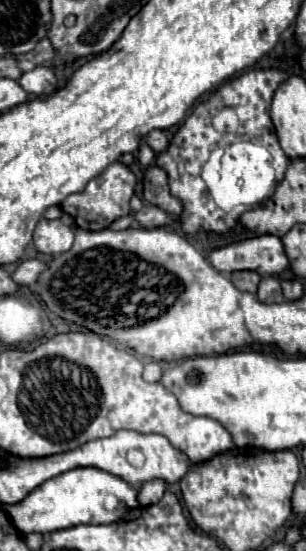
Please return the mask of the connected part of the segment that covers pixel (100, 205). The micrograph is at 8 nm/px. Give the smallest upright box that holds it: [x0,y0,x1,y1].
[60,161,136,231]

